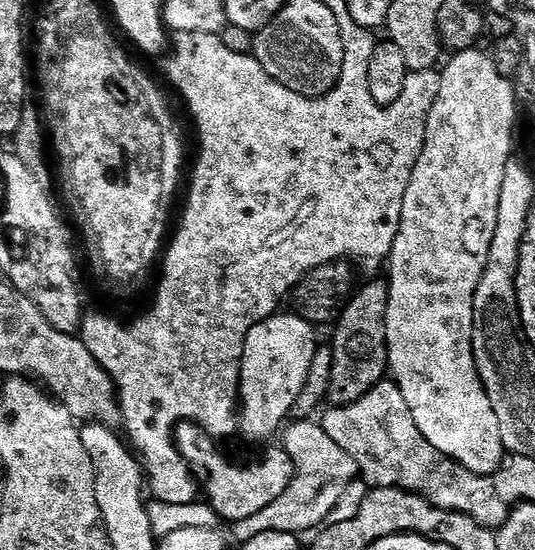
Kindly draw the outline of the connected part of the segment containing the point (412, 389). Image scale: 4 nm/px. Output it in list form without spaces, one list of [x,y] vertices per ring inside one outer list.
[[[482,50],[459,52],[449,57],[446,69],[440,72],[440,94],[436,94],[436,102],[428,114],[426,141],[424,150],[412,170],[412,178],[408,182],[408,190],[404,194],[404,210],[400,214],[400,230],[396,234],[396,242],[388,257],[390,276],[388,275],[388,302],[386,303],[386,359],[388,372],[398,389],[404,394],[404,402],[408,402],[410,416],[416,422],[420,434],[442,456],[456,461],[461,468],[473,472],[475,476],[492,476],[497,472],[504,459],[504,449],[500,438],[500,426],[496,422],[496,414],[492,410],[492,402],[488,402],[488,394],[482,389],[482,379],[474,361],[472,350],[472,322],[474,321],[474,295],[476,286],[484,274],[484,266],[488,262],[488,250],[492,250],[492,238],[496,234],[496,218],[500,206],[500,186],[504,182],[504,170],[511,163],[510,151],[516,148],[514,123],[516,120],[516,102],[513,100],[513,83],[496,70],[493,59]]]

